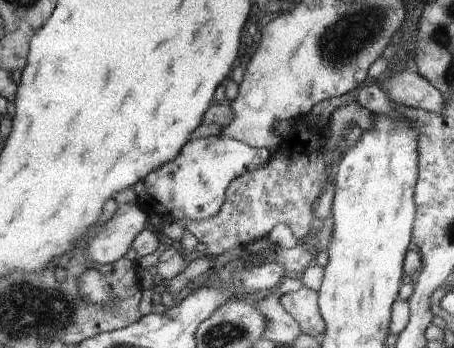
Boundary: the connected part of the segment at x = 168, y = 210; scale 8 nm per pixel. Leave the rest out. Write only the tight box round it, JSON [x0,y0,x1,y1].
[132,133,271,221]

